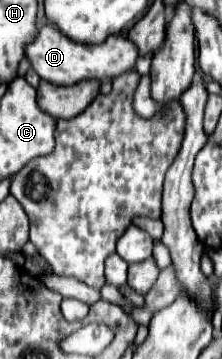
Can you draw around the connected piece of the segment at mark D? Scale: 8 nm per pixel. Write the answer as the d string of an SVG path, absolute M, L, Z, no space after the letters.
M45 25L37 31L35 39L27 43L25 57L41 79L57 85L73 85L81 79L113 79L129 71L137 61L137 49L133 49L133 43L121 35L111 35L99 45L85 45L65 37L57 27Z

